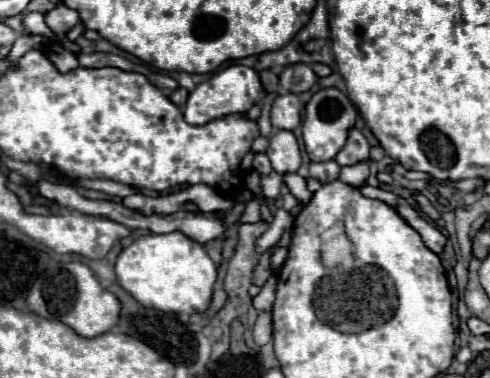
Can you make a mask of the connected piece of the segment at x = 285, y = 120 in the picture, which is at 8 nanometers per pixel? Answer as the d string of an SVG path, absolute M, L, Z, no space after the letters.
M295 94L277 96L271 106L271 124L279 130L293 130L301 124L303 104Z

